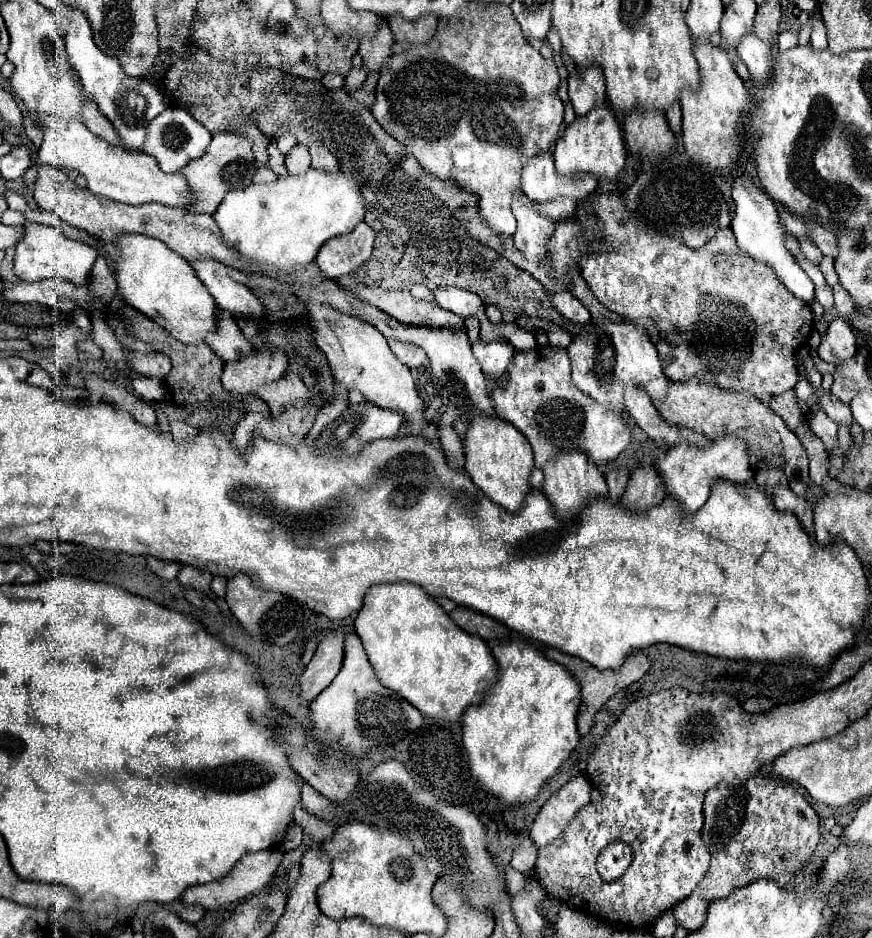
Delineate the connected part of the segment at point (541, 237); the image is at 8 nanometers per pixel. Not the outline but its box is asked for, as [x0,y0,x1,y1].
[512,197,554,261]

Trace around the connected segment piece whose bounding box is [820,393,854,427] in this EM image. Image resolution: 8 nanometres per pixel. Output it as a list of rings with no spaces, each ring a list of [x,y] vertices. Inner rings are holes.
[[[826,393],[820,401],[822,411],[838,425],[854,425],[854,417],[850,413],[850,407],[846,403],[842,403],[838,397],[834,397],[832,393]]]

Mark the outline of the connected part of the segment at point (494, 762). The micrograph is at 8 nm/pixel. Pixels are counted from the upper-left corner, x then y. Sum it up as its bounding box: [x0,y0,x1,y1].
[462,641,580,807]

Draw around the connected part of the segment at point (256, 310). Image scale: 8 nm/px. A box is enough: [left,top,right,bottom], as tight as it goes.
[192,259,266,321]

